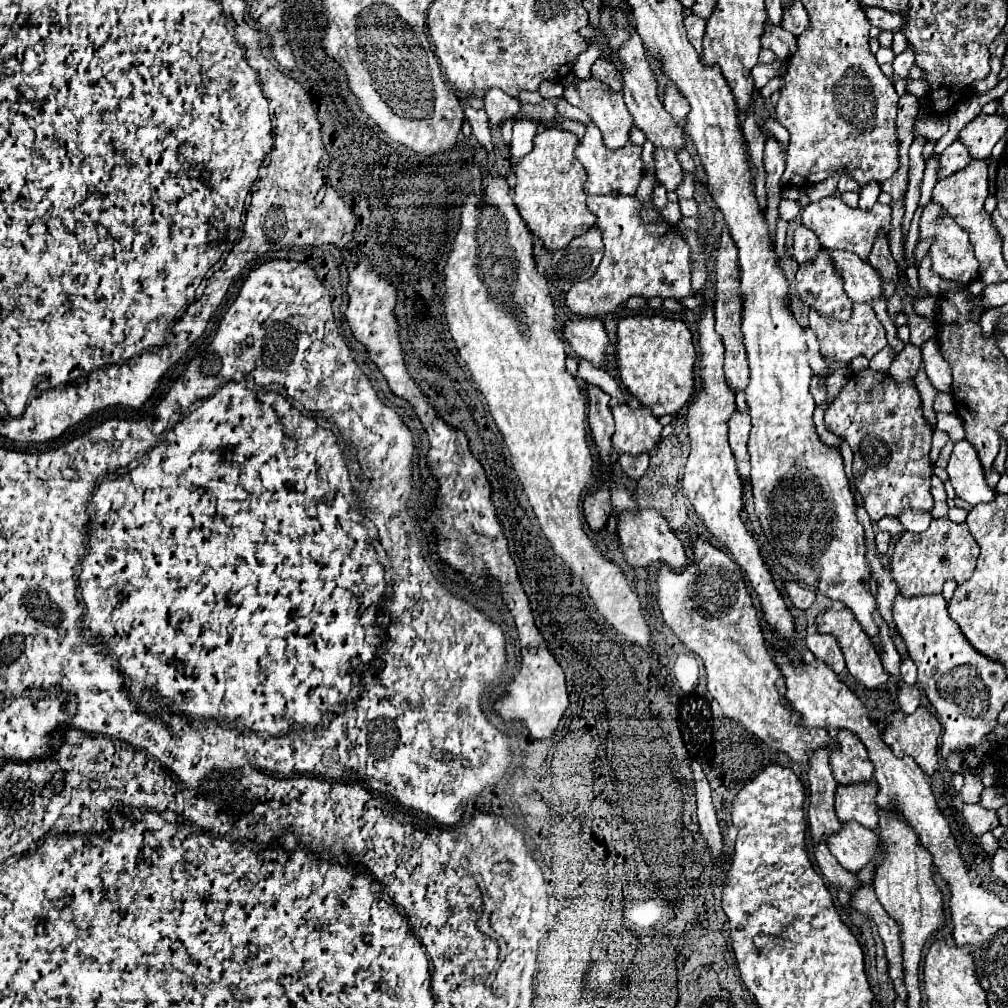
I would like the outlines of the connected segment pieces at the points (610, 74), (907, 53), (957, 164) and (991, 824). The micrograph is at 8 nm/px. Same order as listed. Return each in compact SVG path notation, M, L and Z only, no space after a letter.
M598 58L594 62L592 76L598 78L600 82L612 86L614 90L622 90L622 72L612 62L608 62L606 58Z
M908 46L908 48L906 48L902 54L898 54L898 56L894 58L894 62L892 62L892 66L894 66L894 76L896 76L896 78L904 78L904 76L910 72L912 64L914 64L914 50Z
M954 140L940 156L940 174L938 176L954 174L954 172L966 168L970 162L972 162L972 156L968 154L968 146L964 146L960 140Z
M964 804L962 816L974 836L982 836L984 832L990 832L998 826L996 810L986 810L980 804Z

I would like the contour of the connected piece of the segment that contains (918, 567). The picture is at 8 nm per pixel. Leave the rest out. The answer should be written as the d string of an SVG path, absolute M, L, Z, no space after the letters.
M948 518L932 520L930 528L922 534L904 532L892 554L892 576L904 596L922 596L922 594L940 594L948 578L954 578L958 584L966 582L976 570L976 558L980 548L972 538L966 522L956 524Z

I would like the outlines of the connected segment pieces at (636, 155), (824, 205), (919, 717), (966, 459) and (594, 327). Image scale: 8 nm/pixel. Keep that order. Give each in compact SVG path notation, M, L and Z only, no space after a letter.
M594 124L586 126L586 134L576 150L576 158L584 164L588 170L588 182L586 182L586 192L588 194L634 194L638 188L638 182L642 178L642 146L628 144L618 150L608 150L600 138L600 130Z
M828 196L818 202L808 204L802 210L802 224L812 228L818 234L818 240L822 246L840 248L840 250L848 250L850 246L858 246L860 254L866 254L866 258L868 258L872 244L876 240L876 232L878 230L890 232L890 206L876 204L872 210L860 210L860 208L846 206L838 196Z
M920 706L908 716L902 710L892 712L886 718L882 738L896 756L912 756L926 774L934 774L938 770L940 730L938 718Z
M958 440L954 444L946 472L956 490L956 496L960 496L968 504L974 506L978 502L994 500L996 490L986 484L984 468L978 460L974 446L968 440Z
M598 318L566 322L564 338L570 342L570 350L574 354L588 360L596 368L606 368L610 364L606 350L610 348L610 338L604 324Z

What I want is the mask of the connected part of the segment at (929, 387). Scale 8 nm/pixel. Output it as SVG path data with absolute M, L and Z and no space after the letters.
M924 368L918 370L915 383L920 392L920 397L922 398L924 418L926 418L928 423L934 426L935 429L936 414L933 410L933 402L939 391L930 383Z

